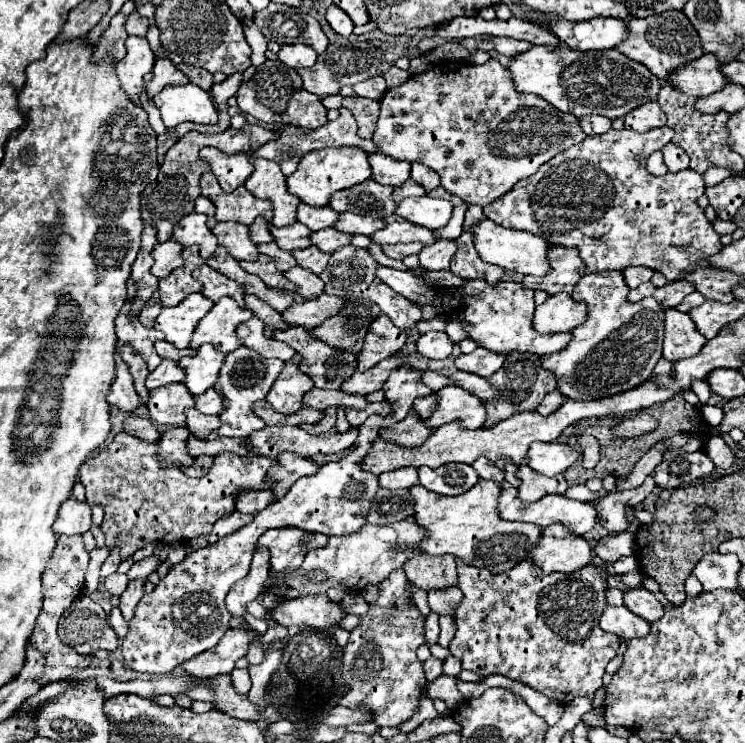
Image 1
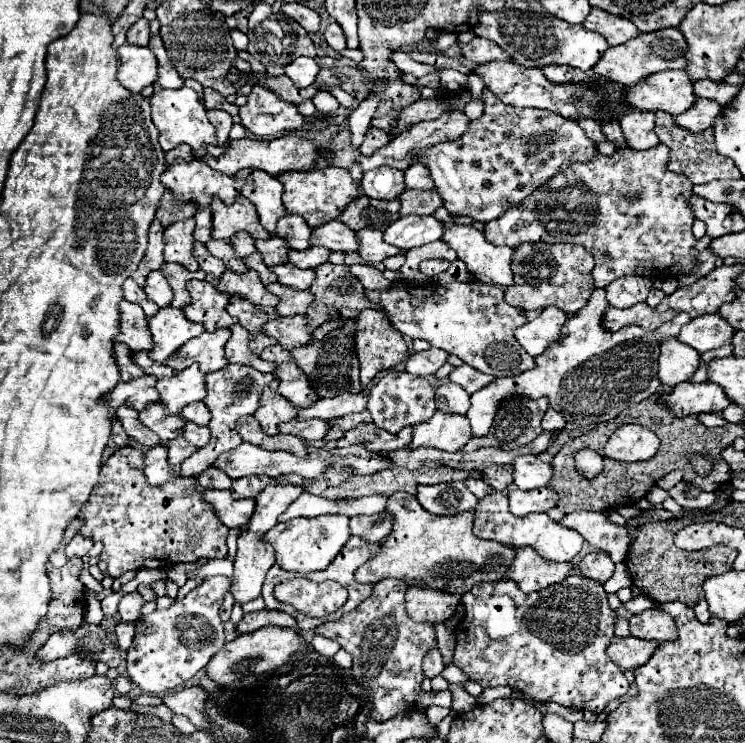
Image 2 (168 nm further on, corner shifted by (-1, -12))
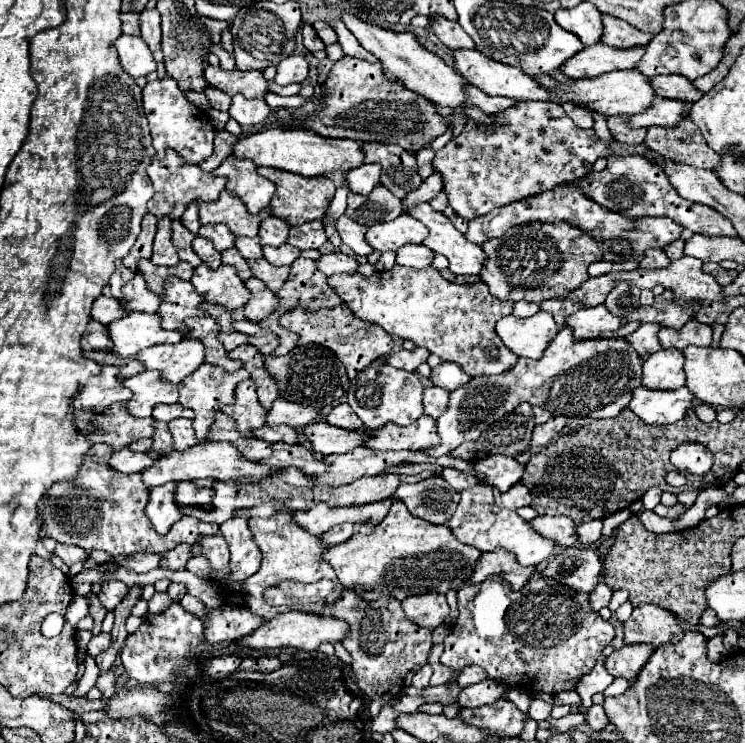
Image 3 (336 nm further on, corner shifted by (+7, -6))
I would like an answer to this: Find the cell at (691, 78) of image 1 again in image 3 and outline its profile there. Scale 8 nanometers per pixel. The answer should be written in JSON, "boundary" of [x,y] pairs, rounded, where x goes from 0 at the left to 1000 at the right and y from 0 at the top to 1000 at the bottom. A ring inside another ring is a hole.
{"boundary":[[[848,92],[848,94],[827,94],[827,97],[816,97],[816,100],[808,100],[808,102],[800,102],[800,105],[779,105],[768,113],[746,113],[738,100],[728,100],[719,105],[730,118],[746,124],[749,135],[754,137],[770,137],[770,140],[779,140],[779,143],[789,143],[792,148],[800,148],[800,151],[808,151],[813,156],[824,156],[824,153],[832,153],[832,156],[848,156],[848,153],[856,153],[856,151],[864,151],[870,148],[870,143],[875,143],[875,135],[881,132],[881,121],[875,124],[875,110],[867,100],[859,100],[859,94]]]}

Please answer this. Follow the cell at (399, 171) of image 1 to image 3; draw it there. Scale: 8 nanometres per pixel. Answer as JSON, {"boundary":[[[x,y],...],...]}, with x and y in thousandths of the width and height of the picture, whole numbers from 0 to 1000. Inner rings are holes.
{"boundary":[[[486,221],[478,229],[470,229],[464,234],[470,256],[478,261],[494,261],[502,250],[510,248],[510,229],[513,223],[505,221]]]}

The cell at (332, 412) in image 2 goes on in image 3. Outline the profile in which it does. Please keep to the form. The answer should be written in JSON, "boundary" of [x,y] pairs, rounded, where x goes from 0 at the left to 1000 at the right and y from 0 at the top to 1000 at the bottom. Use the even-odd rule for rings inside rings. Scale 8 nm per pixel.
{"boundary":[[[373,536],[365,549],[360,552],[357,571],[370,573],[370,571],[387,571],[395,576],[408,576],[419,568],[424,568],[430,552],[421,546],[408,546],[403,541],[387,541],[381,536]]]}

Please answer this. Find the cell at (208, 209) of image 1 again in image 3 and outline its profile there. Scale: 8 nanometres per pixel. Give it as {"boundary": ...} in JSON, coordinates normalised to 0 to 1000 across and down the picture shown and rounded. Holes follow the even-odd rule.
{"boundary":[[[258,272],[258,275],[250,280],[250,285],[244,288],[242,299],[244,299],[247,304],[252,304],[252,310],[255,310],[258,315],[266,315],[268,299],[266,299],[266,280],[263,280],[263,272]]]}

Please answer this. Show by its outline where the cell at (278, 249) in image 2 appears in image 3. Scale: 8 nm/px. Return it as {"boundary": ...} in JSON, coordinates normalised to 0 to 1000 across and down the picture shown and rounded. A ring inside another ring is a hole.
{"boundary":[[[319,318],[317,320],[317,334],[322,336],[322,342],[336,350],[336,347],[352,347],[352,328],[349,323],[341,320],[330,320],[330,318]]]}

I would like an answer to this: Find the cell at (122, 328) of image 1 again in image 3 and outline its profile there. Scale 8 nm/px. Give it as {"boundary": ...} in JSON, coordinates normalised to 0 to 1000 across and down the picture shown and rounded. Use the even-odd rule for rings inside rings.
{"boundary":[[[145,393],[134,396],[134,398],[129,401],[126,412],[123,412],[123,428],[132,431],[132,433],[140,436],[140,439],[145,439],[145,436],[148,436],[150,431],[156,431],[156,428],[164,428],[166,423],[172,423],[166,406],[161,406],[158,401],[153,401],[153,398],[145,396]]]}

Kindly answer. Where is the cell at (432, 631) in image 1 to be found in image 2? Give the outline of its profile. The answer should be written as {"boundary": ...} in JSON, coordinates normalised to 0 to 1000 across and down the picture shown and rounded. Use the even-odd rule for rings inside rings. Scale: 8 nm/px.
{"boundary":[[[583,872],[580,878],[574,878],[574,883],[569,886],[569,894],[566,894],[566,904],[572,913],[585,913],[588,907],[593,907],[596,902],[596,894],[593,894],[593,883],[588,878],[588,872]]]}

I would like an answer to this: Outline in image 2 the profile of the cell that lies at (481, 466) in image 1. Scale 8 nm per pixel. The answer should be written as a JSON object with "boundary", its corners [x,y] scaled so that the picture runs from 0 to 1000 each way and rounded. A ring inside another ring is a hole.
{"boundary":[[[628,643],[623,651],[628,654],[628,659],[631,659],[639,670],[650,670],[655,662],[660,662],[660,657],[658,657],[650,646],[644,646],[644,643]]]}

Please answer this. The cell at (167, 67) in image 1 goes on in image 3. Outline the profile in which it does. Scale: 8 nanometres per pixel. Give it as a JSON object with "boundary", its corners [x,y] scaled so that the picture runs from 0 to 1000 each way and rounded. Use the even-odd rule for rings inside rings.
{"boundary":[[[193,13],[188,19],[188,48],[204,67],[207,81],[212,83],[212,105],[217,108],[223,102],[223,94],[220,94],[217,67],[215,67],[215,19],[209,13]]]}

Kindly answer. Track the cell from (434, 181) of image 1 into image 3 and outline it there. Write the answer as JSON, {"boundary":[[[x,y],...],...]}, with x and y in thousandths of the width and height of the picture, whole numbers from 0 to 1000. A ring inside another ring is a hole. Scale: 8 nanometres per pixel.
{"boundary":[[[564,202],[564,205],[558,205],[561,231],[564,231],[566,240],[574,240],[580,234],[580,213],[583,213],[580,202]]]}

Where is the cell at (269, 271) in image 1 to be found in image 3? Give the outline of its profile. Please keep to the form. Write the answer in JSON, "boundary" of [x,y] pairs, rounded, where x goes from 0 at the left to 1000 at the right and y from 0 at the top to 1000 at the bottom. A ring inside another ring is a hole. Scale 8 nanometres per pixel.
{"boundary":[[[268,355],[260,363],[258,382],[263,385],[263,393],[277,401],[282,409],[295,409],[309,417],[317,417],[319,412],[328,412],[336,401],[336,390],[317,369],[317,361],[311,358],[295,358],[293,363],[279,363],[279,358]]]}

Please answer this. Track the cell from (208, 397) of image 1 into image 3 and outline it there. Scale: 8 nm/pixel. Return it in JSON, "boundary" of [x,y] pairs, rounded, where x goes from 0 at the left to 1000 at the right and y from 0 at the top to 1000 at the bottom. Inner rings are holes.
{"boundary":[[[239,541],[236,544],[215,544],[215,546],[207,546],[204,560],[209,565],[217,565],[217,568],[228,568],[234,563],[260,563],[258,552],[244,549]]]}

